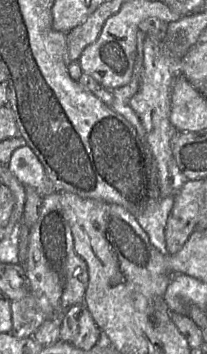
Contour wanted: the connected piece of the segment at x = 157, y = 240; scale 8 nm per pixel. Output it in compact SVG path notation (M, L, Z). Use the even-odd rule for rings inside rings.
M160 195L156 203L135 216L138 224L147 233L152 245L163 254L168 254L164 231L174 198L175 195Z

